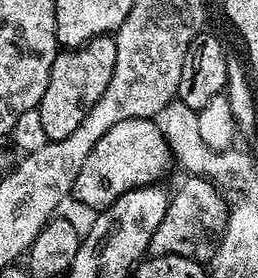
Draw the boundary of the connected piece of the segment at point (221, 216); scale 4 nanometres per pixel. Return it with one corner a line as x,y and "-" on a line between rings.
206,176
186,177
187,181
167,202
167,213
151,239
150,255
184,256
200,262
210,261
224,232
227,230
229,205
223,193

